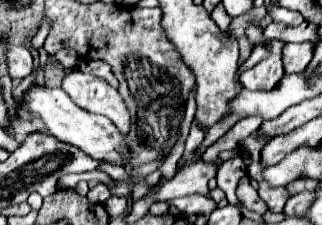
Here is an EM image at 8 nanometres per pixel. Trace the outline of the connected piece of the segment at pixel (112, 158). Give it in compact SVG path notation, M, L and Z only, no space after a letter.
M30 87L24 95L24 107L30 113L36 113L44 119L50 135L54 135L58 141L70 143L78 149L82 149L86 155L98 161L116 163L124 167L124 161L128 161L128 147L124 145L124 135L108 121L104 115L94 115L84 109L80 109L62 89L48 89L48 87Z

